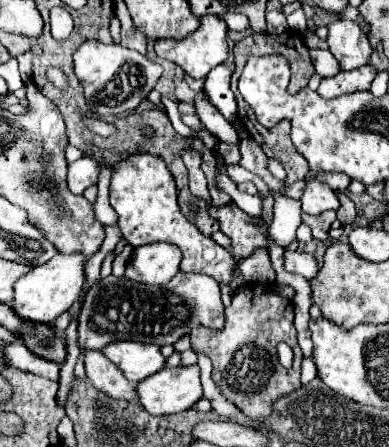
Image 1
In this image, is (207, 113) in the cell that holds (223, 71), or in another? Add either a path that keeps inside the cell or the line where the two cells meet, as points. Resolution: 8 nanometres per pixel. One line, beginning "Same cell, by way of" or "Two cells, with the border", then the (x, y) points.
Two cells, with the border (203, 90), (207, 94), (207, 99), (220, 111), (220, 114), (226, 120), (233, 123)

